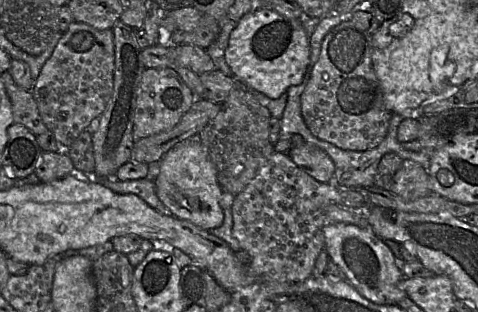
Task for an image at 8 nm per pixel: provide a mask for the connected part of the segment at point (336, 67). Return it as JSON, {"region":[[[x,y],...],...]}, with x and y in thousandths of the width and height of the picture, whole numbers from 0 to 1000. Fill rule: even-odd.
{"region":[[[734,61],[690,96],[667,186],[649,208],[630,301],[632,375],[651,426],[707,474],[764,484],[805,442],[820,362],[810,349],[778,202],[778,112]]]}

